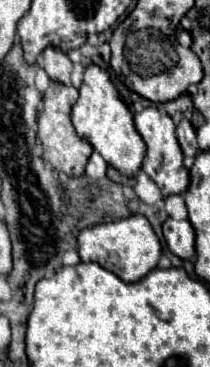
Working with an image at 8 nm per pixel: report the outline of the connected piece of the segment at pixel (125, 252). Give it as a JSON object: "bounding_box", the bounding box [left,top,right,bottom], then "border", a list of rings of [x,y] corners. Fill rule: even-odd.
{"bounding_box":[78,215,162,283],"border":[[[130,215],[126,219],[82,229],[78,235],[78,253],[82,261],[94,261],[100,267],[118,275],[122,281],[134,283],[146,277],[158,265],[162,245],[144,215]]]}

